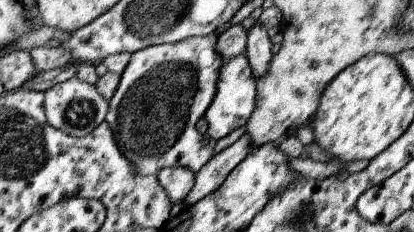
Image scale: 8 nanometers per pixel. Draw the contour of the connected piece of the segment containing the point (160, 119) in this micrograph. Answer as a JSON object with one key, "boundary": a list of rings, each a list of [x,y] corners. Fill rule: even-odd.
{"boundary":[[[219,32],[203,37],[191,37],[178,43],[155,44],[131,54],[131,62],[121,74],[121,81],[109,100],[106,122],[114,132],[115,144],[131,161],[139,176],[158,176],[165,168],[189,168],[197,174],[214,155],[217,140],[199,134],[195,124],[204,118],[218,94],[218,82],[223,64],[221,54],[215,50]]]}

